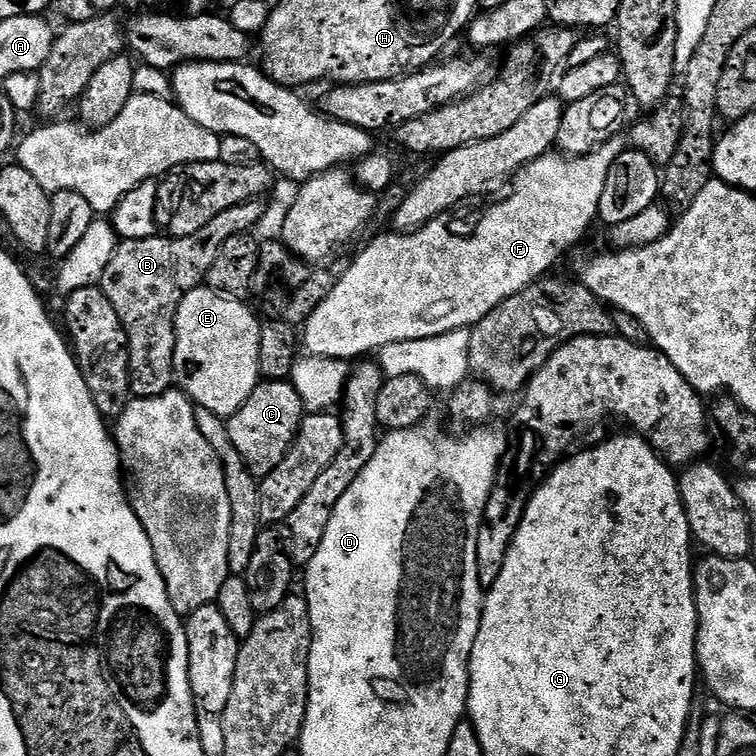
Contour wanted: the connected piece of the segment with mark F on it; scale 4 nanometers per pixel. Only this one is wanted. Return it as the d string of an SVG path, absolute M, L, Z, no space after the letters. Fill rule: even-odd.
M613 138L606 141L601 148L596 149L595 152L588 152L585 156L573 156L569 158L564 154L549 154L547 156L539 156L534 162L530 162L527 168L520 169L519 172L515 173L514 181L516 180L516 189L513 190L512 193L509 194L508 197L505 198L501 204L496 204L492 209L489 210L488 213L485 214L484 217L480 220L480 225L477 226L476 229L473 230L472 236L448 236L448 224L447 219L441 218L438 220L432 220L428 224L423 224L422 227L416 229L414 232L398 232L395 230L389 230L385 236L376 236L372 241L369 242L368 245L365 246L364 249L361 250L360 253L357 254L356 257L352 260L352 265L349 266L348 269L345 270L344 273L339 273L336 284L330 289L328 292L328 297L319 304L318 307L314 310L314 314L310 314L310 318L306 321L302 328L302 348L308 356L325 356L326 358L330 358L331 360L347 360L349 362L355 361L357 358L364 358L367 352L372 352L372 354L379 353L380 349L385 348L388 344L393 344L394 342L406 342L407 340L421 340L422 338L434 338L435 336L441 336L442 334L446 334L447 332L452 332L456 328L466 328L471 329L477 322L479 322L482 318L486 318L486 314L490 314L490 310L494 310L494 306L498 306L505 300L506 298L510 298L514 294L518 294L522 290L526 290L532 284L536 283L537 280L547 277L549 275L548 272L552 267L555 266L556 263L559 262L560 259L564 256L564 251L567 250L571 244L576 244L580 239L584 236L584 231L587 230L588 227L592 224L592 219L595 221L600 214L600 199L602 198L602 190L606 186L606 178L608 177L608 171L611 170L613 162L619 158L622 145L618 142L619 139Z

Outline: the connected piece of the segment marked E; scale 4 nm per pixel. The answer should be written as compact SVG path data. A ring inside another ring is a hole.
M201 286L190 290L186 294L186 298L182 298L182 302L178 306L178 314L176 315L176 345L174 346L174 370L176 371L174 380L178 385L179 391L185 393L193 405L205 408L208 412L213 412L213 417L227 418L233 416L236 411L244 405L246 398L250 398L250 394L254 394L257 384L261 383L260 375L260 329L261 321L256 321L256 316L243 304L243 299L237 298L232 294L216 292L207 286Z

